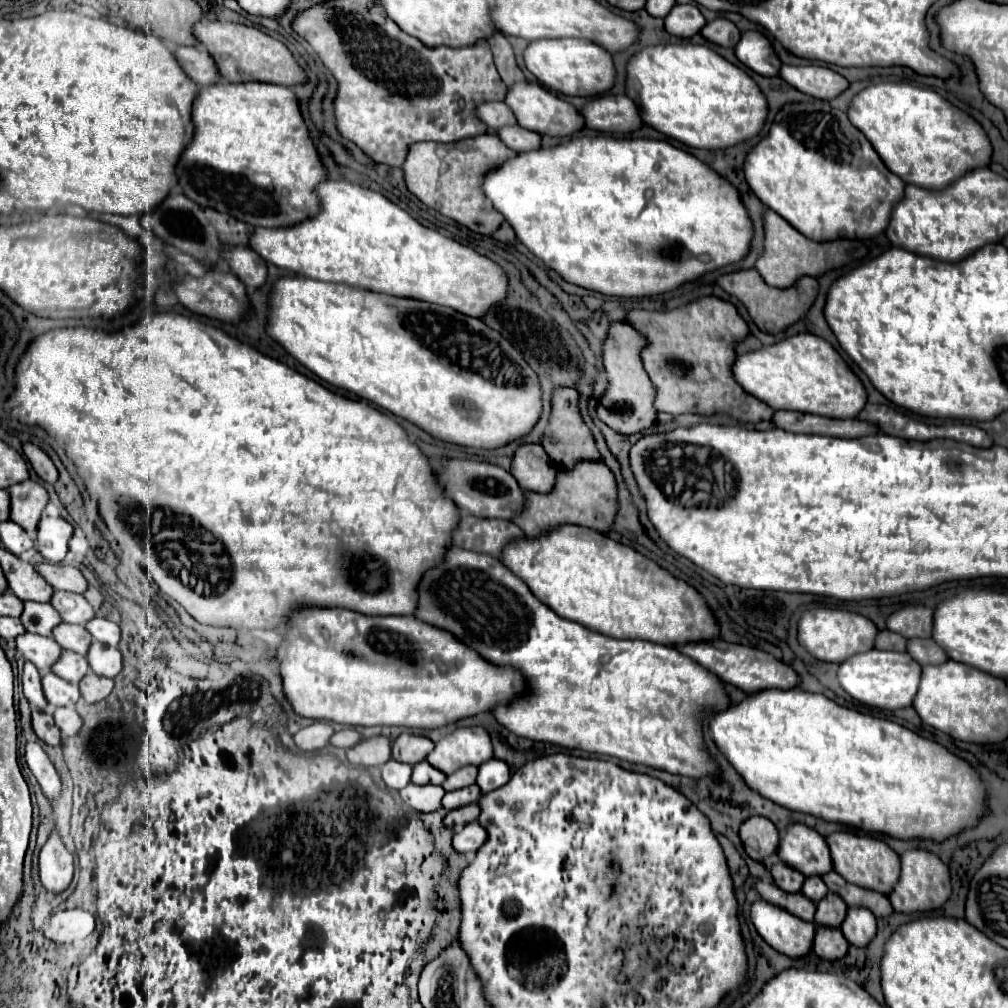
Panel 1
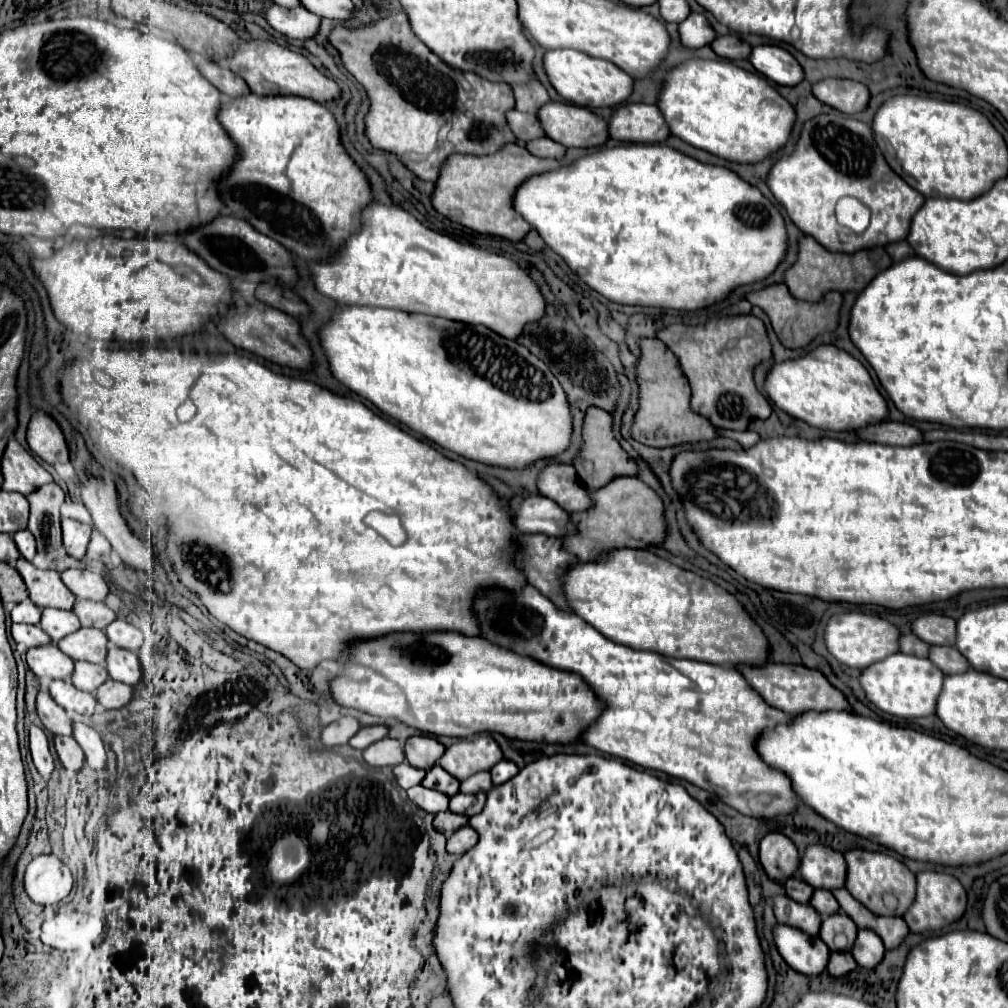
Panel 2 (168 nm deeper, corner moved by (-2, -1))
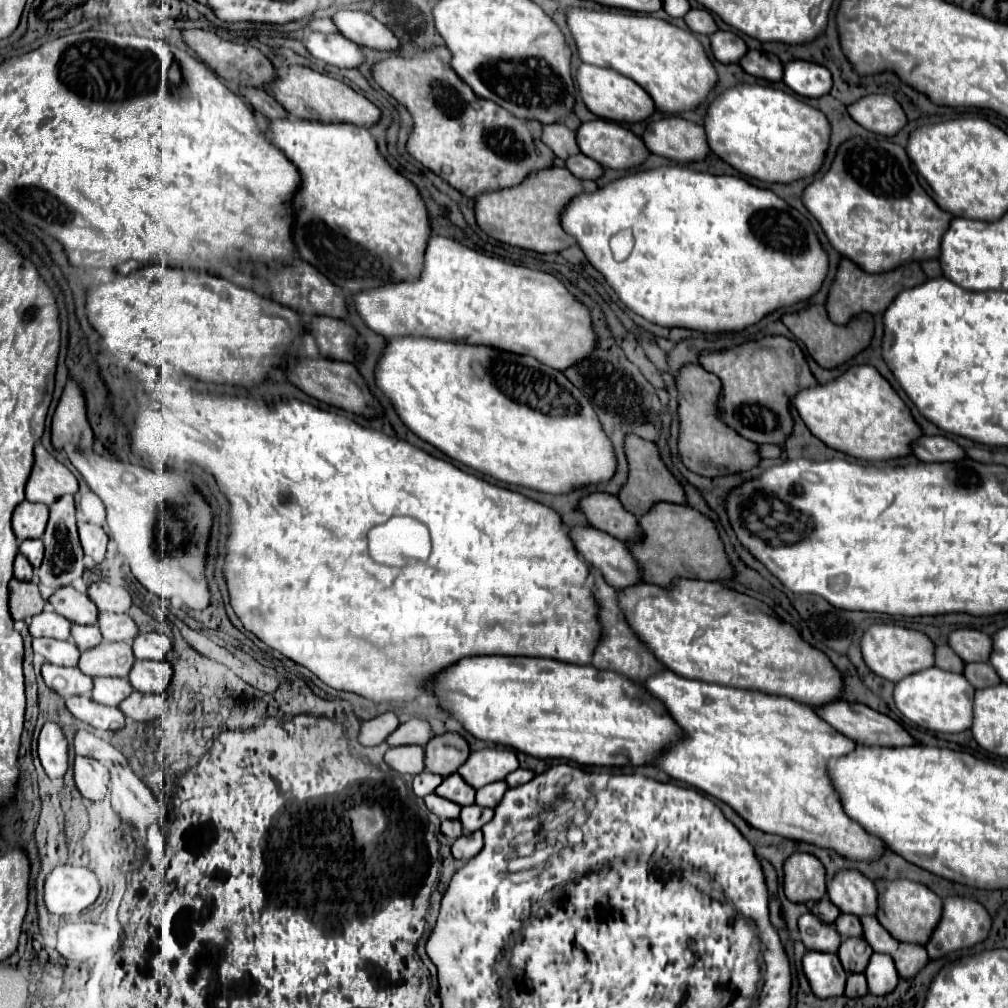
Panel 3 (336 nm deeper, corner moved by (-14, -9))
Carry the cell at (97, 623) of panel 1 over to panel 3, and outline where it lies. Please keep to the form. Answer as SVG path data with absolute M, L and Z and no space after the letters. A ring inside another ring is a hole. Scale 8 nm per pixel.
M139 633L133 639L133 653L137 659L163 661L163 659L167 659L169 651L171 651L171 639L167 635Z

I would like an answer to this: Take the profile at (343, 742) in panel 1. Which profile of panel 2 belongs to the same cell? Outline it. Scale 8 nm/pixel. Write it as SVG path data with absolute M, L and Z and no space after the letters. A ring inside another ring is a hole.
M371 725L371 727L363 727L355 737L351 737L349 745L355 749L367 749L371 743L387 737L389 727L387 725Z

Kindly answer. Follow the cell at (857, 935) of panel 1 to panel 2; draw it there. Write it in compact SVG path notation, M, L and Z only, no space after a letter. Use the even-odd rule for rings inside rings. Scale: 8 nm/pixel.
M861 929L859 935L857 935L857 941L855 941L853 949L851 949L851 955L855 957L859 967L873 969L883 959L885 947L883 947L883 941L873 931Z

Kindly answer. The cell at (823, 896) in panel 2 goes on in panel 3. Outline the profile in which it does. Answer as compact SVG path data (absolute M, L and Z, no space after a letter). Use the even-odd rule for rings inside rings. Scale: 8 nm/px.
M841 913L835 921L835 929L843 935L843 937L857 937L863 933L863 927L861 927L861 921L859 917L855 915L847 915L847 913Z

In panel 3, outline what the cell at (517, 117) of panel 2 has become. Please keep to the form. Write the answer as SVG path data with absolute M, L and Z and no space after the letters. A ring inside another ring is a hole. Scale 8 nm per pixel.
M543 125L543 133L541 133L541 141L555 153L557 159L567 159L569 155L579 153L579 147L575 143L575 133L571 129L567 129L565 125Z

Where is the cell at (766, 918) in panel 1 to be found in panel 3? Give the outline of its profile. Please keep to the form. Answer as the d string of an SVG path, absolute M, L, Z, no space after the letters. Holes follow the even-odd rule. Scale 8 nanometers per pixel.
M807 951L803 955L803 973L811 983L811 989L817 997L843 995L847 971L843 969L835 953Z

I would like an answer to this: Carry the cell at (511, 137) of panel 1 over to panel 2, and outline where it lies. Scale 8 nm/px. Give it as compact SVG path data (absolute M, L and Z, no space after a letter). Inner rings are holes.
M541 137L541 139L533 139L527 143L527 149L537 155L537 157L547 157L547 159L563 159L567 147L561 143L551 141L549 137Z

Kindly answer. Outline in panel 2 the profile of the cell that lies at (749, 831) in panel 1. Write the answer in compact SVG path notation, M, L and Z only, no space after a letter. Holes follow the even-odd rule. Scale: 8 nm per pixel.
M769 833L759 845L759 859L771 881L787 881L799 869L799 851L793 841L781 833Z

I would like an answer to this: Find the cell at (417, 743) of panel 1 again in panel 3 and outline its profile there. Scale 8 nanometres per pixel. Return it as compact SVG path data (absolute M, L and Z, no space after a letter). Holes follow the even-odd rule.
M457 733L437 735L425 745L425 769L441 777L455 773L467 757L469 757L469 745Z

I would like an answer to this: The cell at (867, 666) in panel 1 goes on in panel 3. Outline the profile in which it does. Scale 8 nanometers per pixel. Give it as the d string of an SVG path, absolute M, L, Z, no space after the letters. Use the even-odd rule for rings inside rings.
M929 667L917 673L911 673L895 683L893 701L895 707L913 723L929 731L943 731L943 733L959 733L971 727L971 705L973 705L975 687L969 681L951 671L943 671L939 667Z

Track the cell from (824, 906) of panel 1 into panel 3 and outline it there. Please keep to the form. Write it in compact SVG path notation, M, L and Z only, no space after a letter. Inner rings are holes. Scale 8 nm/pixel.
M845 937L841 941L837 955L843 967L847 969L847 973L863 973L867 967L867 961L873 955L873 949L863 937Z

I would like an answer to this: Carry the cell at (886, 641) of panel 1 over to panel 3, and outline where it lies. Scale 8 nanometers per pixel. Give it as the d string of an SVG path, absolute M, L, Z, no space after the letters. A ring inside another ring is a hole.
M935 647L935 667L945 669L945 671L953 671L953 673L961 673L963 671L963 661L953 653L951 647Z

